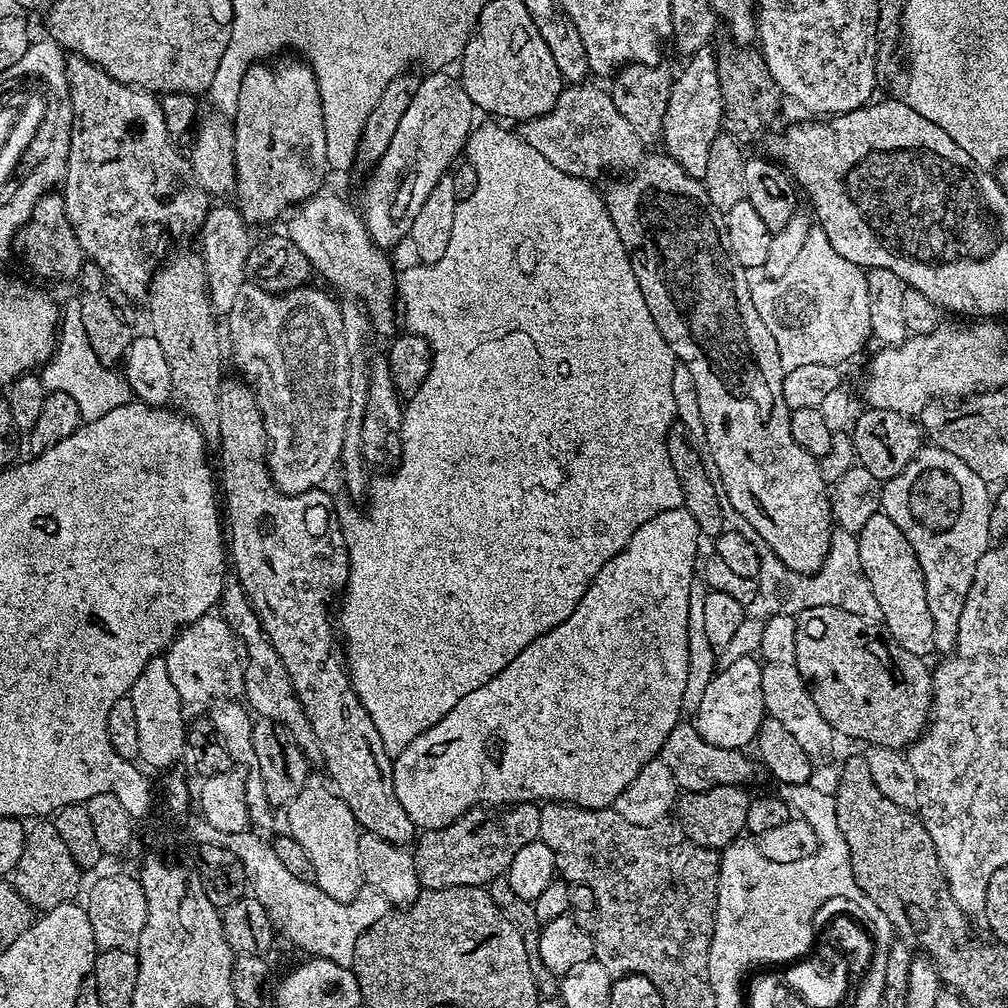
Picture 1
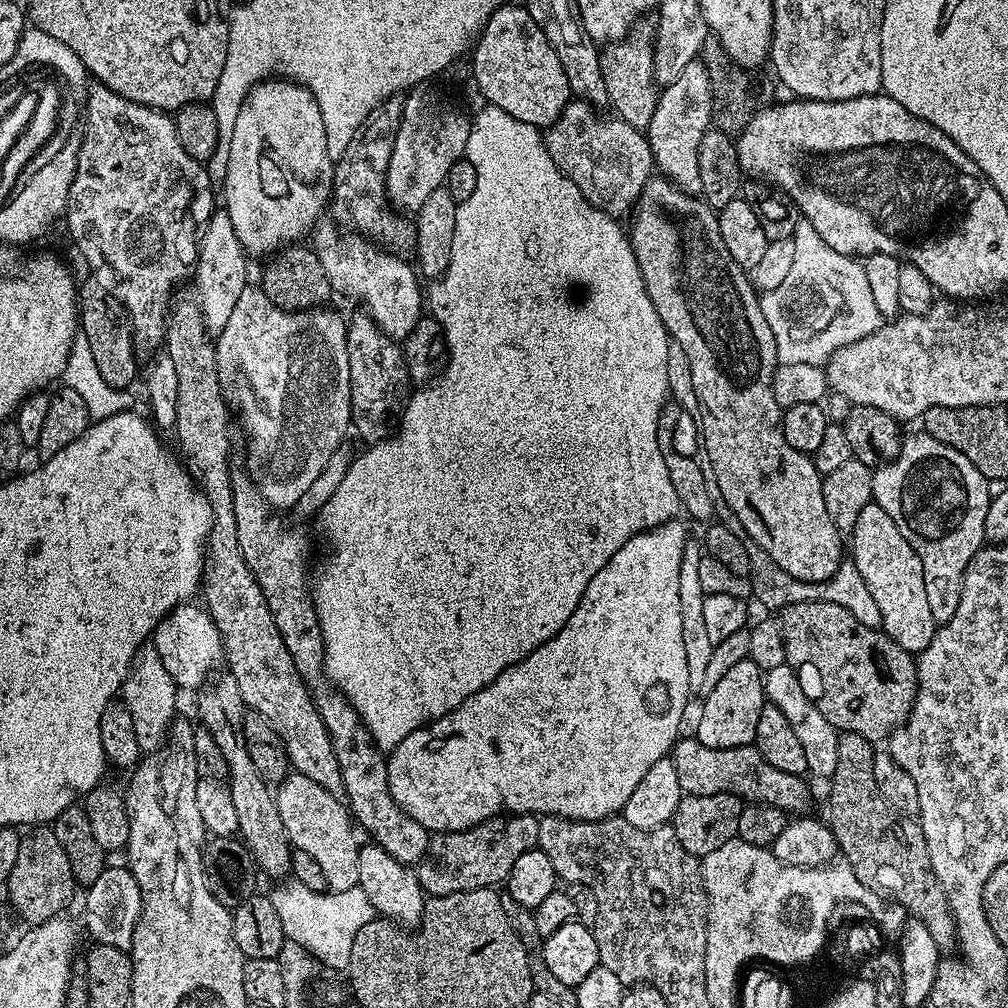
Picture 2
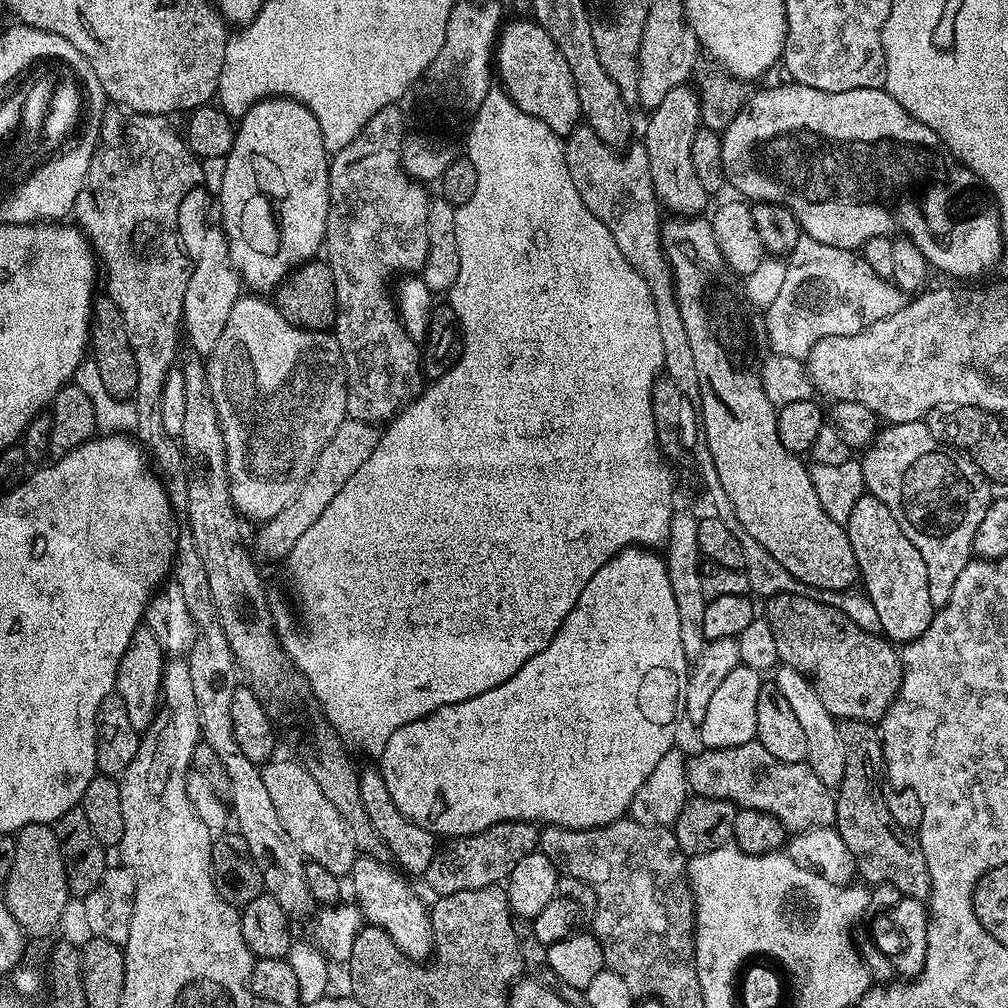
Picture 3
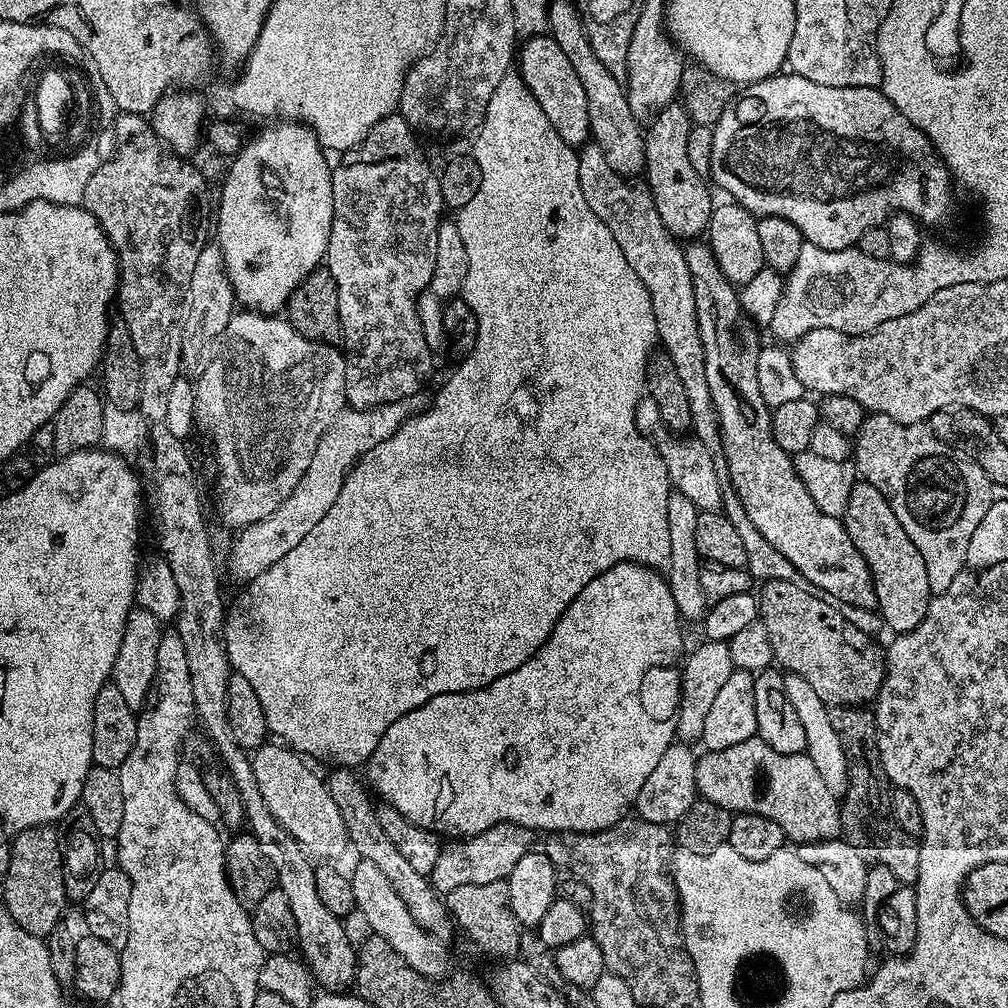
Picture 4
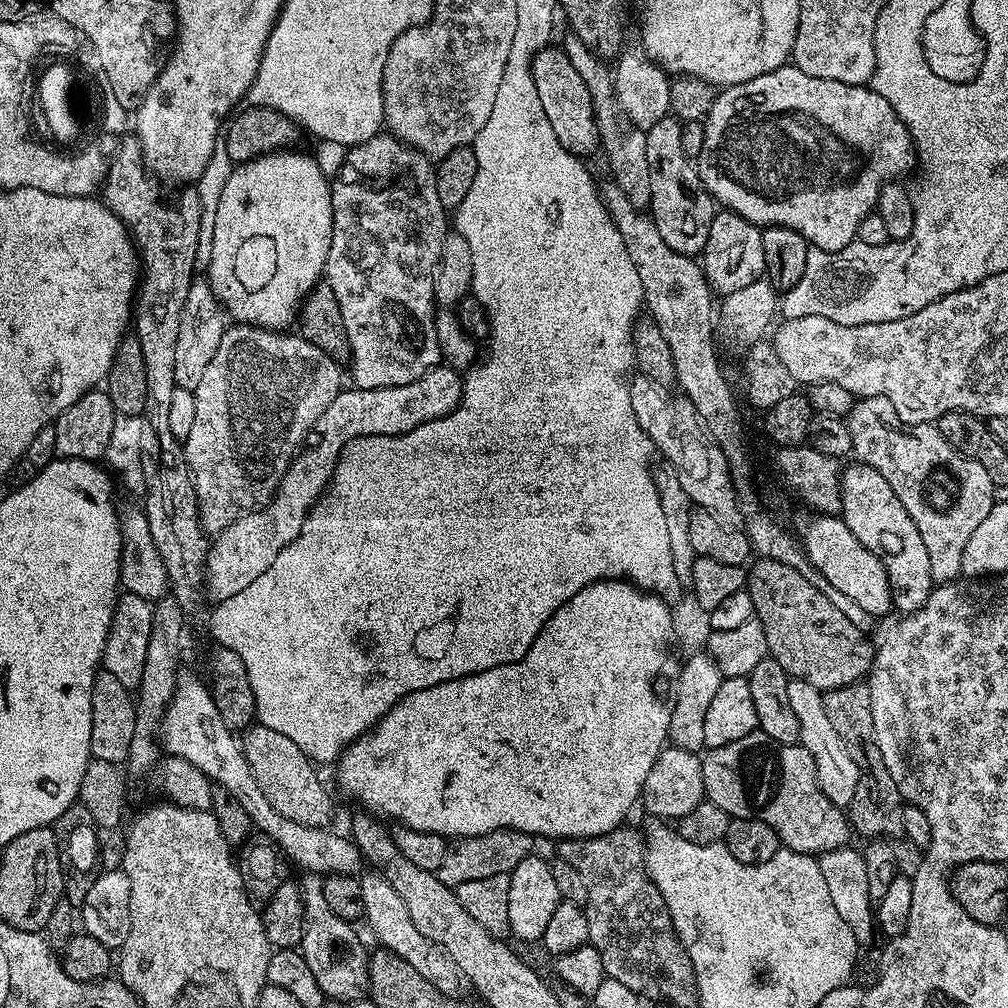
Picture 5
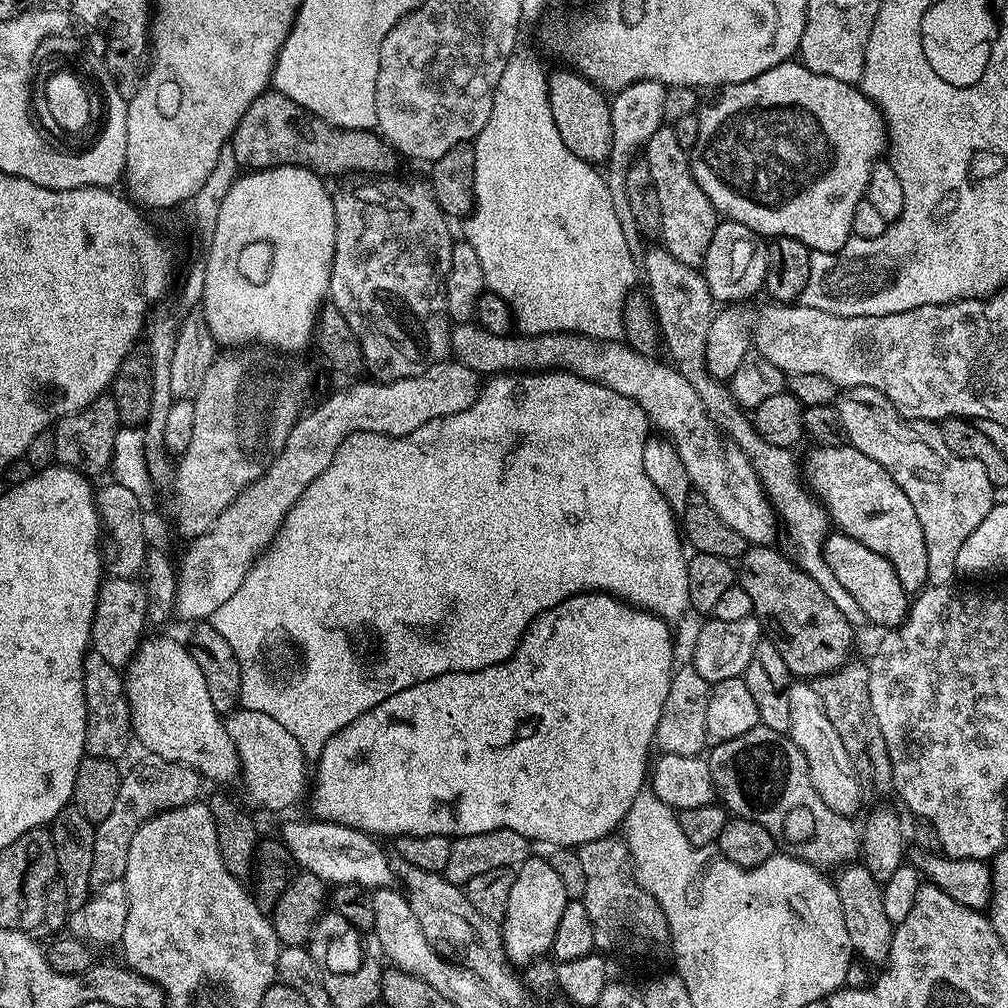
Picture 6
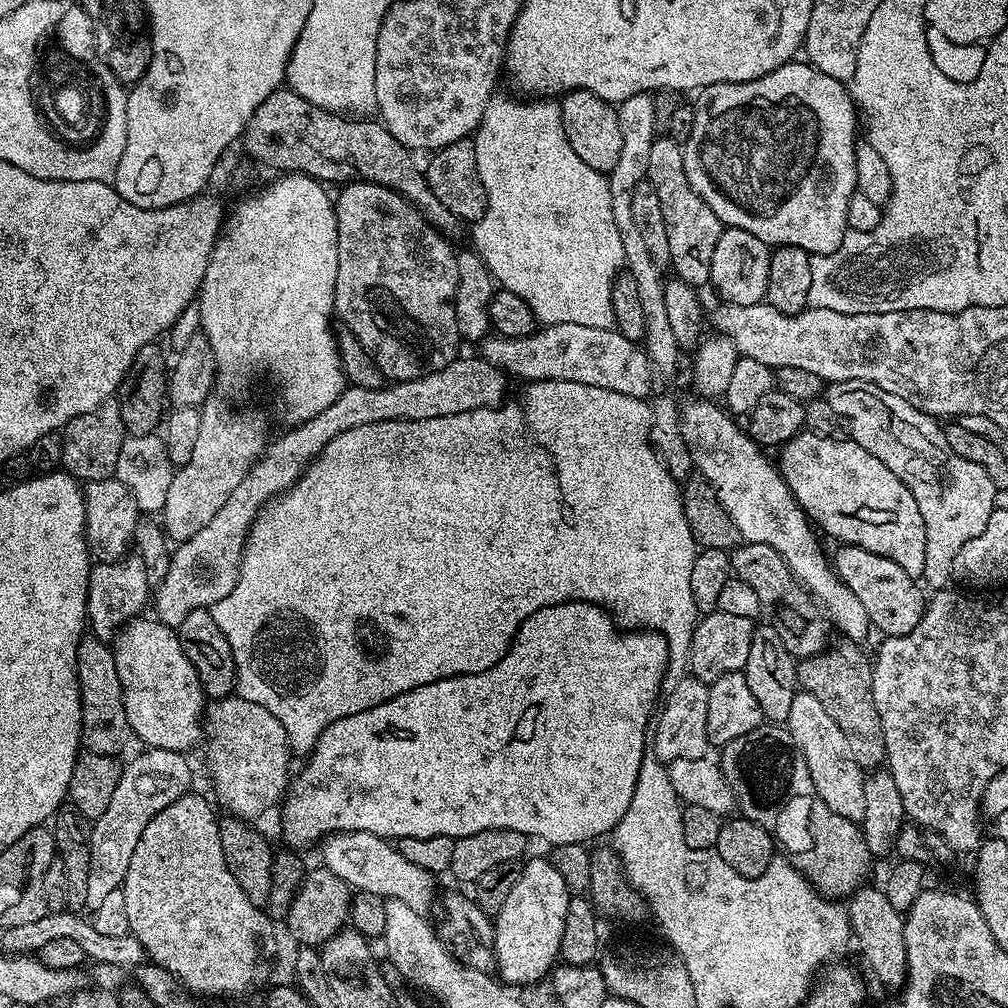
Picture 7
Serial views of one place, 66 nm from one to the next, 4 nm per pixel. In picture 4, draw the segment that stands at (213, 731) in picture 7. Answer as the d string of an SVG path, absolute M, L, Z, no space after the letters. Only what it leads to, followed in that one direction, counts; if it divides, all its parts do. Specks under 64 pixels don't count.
M265 742L255 749L251 757L252 769L258 778L258 790L262 790L262 798L266 806L274 814L274 818L290 835L300 843L300 847L313 857L324 862L332 862L345 851L349 851L348 835L346 834L346 822L342 822L342 814L330 798L330 790L323 779L320 780L307 768L305 757L292 751L291 748L280 742Z

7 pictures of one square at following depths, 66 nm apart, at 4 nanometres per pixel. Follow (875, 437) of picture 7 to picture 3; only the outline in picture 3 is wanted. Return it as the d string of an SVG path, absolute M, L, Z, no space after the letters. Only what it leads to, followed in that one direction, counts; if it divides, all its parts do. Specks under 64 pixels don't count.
M924 420L881 427L876 433L876 439L863 453L860 465L867 495L883 502L886 510L894 514L898 526L902 526L902 534L906 534L906 538L914 542L914 550L922 554L922 562L926 562L926 578L930 582L933 609L944 608L946 602L950 602L958 574L962 574L969 560L973 559L974 534L978 534L978 526L982 526L982 518L986 518L986 510L993 501L990 482L978 470L976 463L963 452L938 442L938 438L930 434Z

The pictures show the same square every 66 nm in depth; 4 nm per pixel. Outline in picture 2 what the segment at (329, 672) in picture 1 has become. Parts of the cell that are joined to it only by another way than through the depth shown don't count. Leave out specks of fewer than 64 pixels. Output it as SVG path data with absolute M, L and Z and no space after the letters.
M236 470L232 473L232 494L234 500L234 522L238 532L238 546L242 548L242 558L246 560L246 566L256 576L256 582L266 600L266 606L270 608L270 614L274 620L274 626L278 628L278 634L282 636L282 642L286 644L286 650L290 652L290 658L294 660L294 666L299 670L300 677L308 685L312 699L316 701L316 709L326 726L326 730L332 739L334 758L338 758L338 770L342 770L342 786L344 787L343 799L346 807L355 823L360 824L369 832L371 839L390 858L398 858L398 862L415 866L426 854L430 833L422 827L410 814L406 814L394 802L390 794L390 782L388 781L388 762L385 753L372 740L372 735L366 730L366 726L360 721L360 715L356 713L351 703L345 696L341 696L338 689L328 683L322 669L324 667L324 639L320 633L320 623L316 617L316 605L312 603L310 591L310 576L304 571L308 568L308 555L312 548L304 537L300 528L287 528L284 525L283 515L277 514L272 505L262 498L262 494L256 488L256 483L248 477L247 471Z

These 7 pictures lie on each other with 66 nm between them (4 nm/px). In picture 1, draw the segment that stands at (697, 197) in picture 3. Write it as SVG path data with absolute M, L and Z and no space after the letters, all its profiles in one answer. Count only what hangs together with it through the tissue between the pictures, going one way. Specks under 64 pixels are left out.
M705 46L687 57L684 69L675 73L670 98L666 102L666 116L662 122L663 151L686 172L690 178L703 181L710 142L721 135L724 114L722 92L719 89L716 53Z

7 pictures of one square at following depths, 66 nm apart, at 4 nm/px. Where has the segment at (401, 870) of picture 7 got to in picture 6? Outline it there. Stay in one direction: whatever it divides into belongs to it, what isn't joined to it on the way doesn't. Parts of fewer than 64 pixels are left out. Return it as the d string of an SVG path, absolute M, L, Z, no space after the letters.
M307 819L292 820L282 825L278 832L286 850L290 850L293 861L303 871L314 874L328 886L357 884L375 890L393 885L395 873L391 859L376 845L379 843L369 833L358 828L347 828L345 824L335 824L333 820Z

